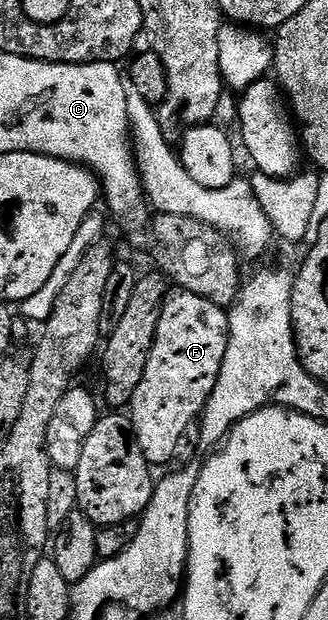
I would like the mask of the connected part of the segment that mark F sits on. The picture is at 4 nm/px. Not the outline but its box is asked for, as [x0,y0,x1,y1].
[129,289,229,467]

